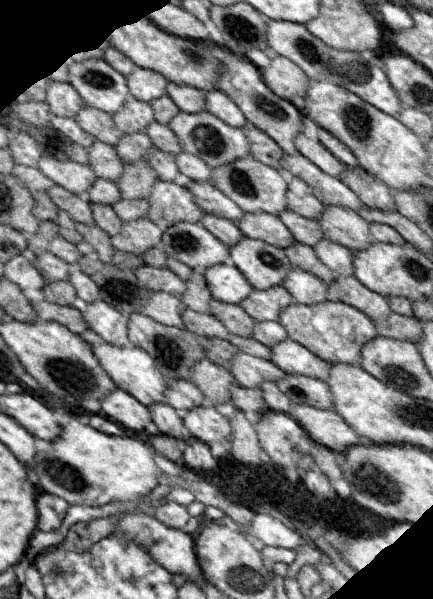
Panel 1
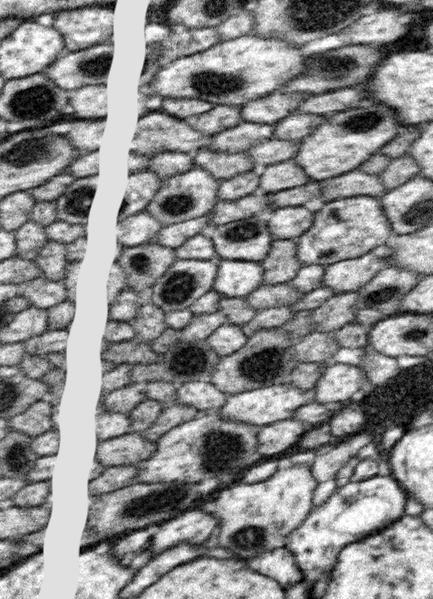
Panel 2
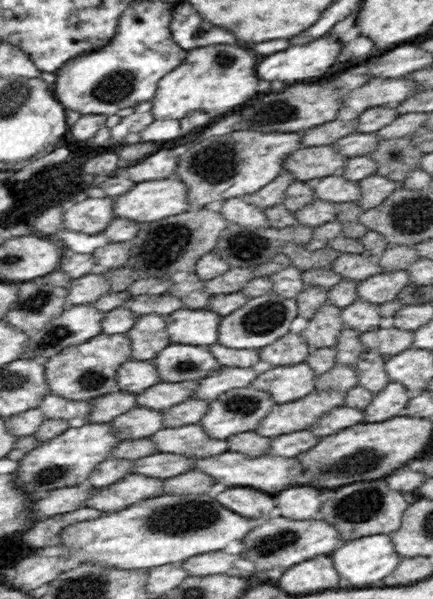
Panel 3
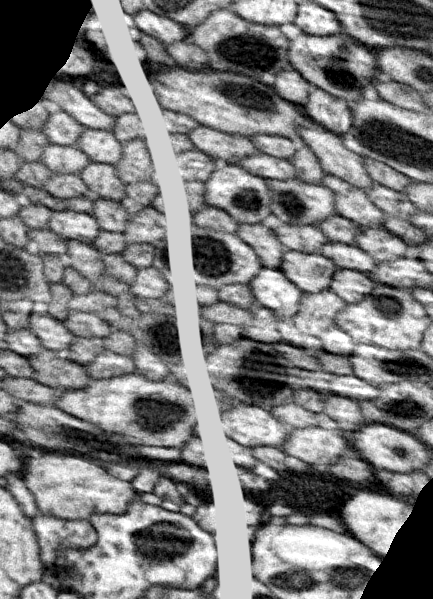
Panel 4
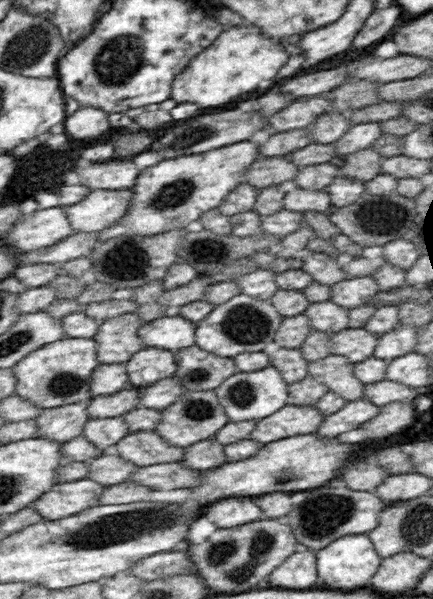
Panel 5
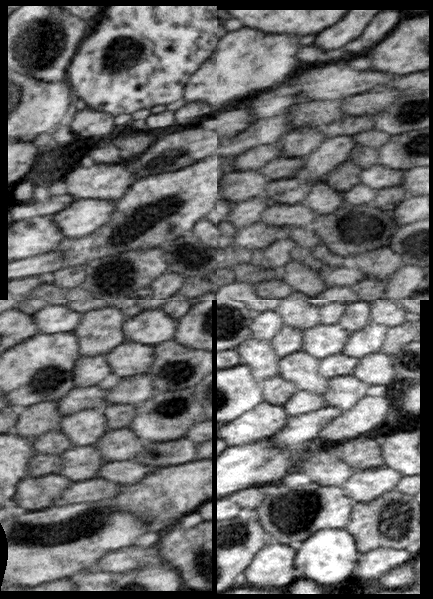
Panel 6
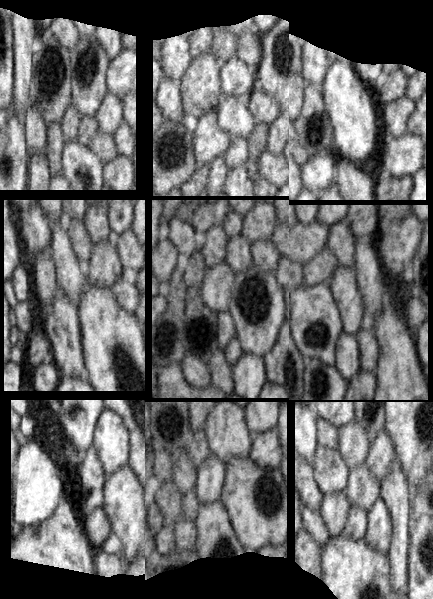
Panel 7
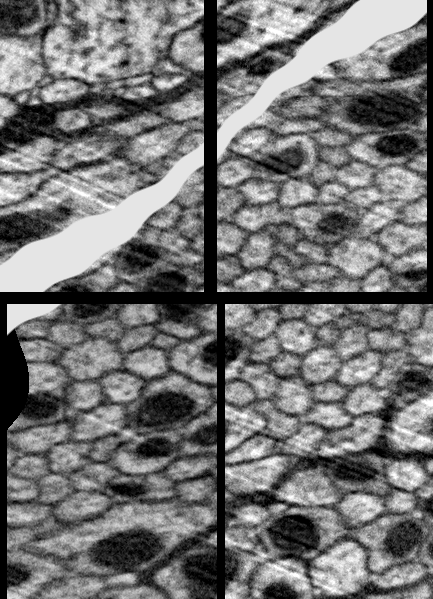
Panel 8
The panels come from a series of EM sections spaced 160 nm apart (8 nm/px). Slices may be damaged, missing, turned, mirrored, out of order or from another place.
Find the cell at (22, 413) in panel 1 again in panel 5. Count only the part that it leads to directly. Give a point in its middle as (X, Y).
(322, 44)

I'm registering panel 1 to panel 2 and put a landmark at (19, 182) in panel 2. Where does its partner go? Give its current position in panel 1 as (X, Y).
(184, 81)

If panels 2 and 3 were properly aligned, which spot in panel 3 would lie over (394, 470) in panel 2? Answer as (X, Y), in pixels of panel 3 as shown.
(59, 121)

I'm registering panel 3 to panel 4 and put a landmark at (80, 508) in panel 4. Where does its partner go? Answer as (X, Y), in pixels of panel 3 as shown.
(203, 62)

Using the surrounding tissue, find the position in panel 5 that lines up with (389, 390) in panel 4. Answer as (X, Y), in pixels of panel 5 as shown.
(30, 313)

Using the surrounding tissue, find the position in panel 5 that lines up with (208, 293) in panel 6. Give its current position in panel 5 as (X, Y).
(201, 288)

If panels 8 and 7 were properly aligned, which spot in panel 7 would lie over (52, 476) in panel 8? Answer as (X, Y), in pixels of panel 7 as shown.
(345, 508)

